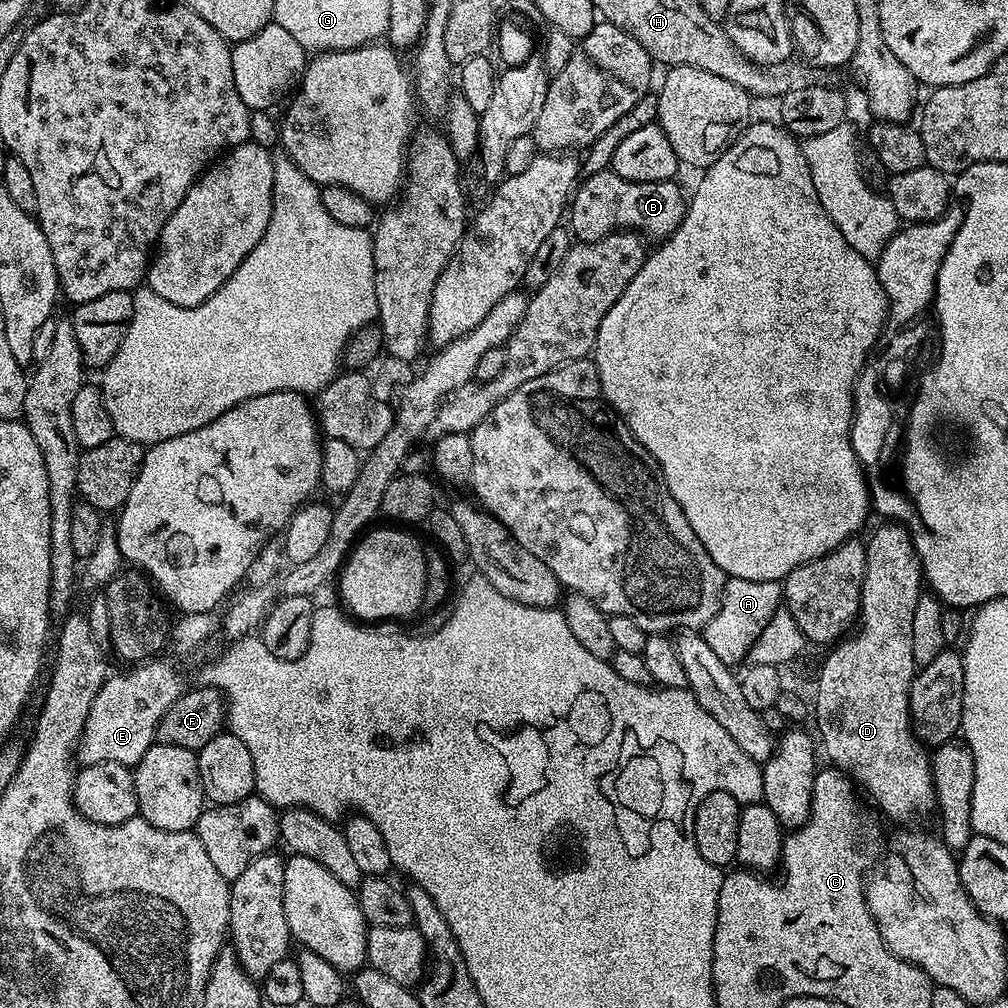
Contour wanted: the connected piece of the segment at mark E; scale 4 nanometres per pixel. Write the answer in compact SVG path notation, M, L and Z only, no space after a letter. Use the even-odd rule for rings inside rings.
M152 658L137 663L128 668L129 672L109 675L104 681L102 690L98 690L94 698L94 706L90 706L90 714L82 730L78 749L81 765L118 762L135 766L142 754L146 754L146 750L157 743L156 731L158 722L162 722L162 714L166 714L166 710L170 710L170 706L174 706L177 698L186 691L179 670L160 659Z

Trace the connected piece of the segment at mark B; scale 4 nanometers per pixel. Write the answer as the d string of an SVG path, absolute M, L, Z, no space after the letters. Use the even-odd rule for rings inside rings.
M605 170L596 172L592 176L584 176L579 181L574 195L570 200L570 231L577 241L601 240L603 236L609 236L617 230L635 230L645 237L660 236L667 238L672 231L682 222L686 207L686 192L676 185L675 179L662 182L630 182L622 178L617 172Z

